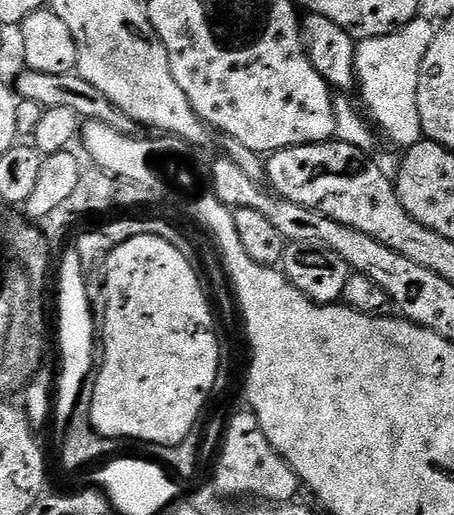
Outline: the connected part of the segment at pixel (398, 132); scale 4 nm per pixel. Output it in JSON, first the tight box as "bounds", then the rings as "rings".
{"bounds":[355,16,435,148],"rings":[[[417,16],[408,24],[388,35],[359,41],[356,47],[355,68],[358,92],[383,132],[401,148],[409,148],[423,139],[418,113],[418,78],[422,58],[433,41],[435,23]]]}

